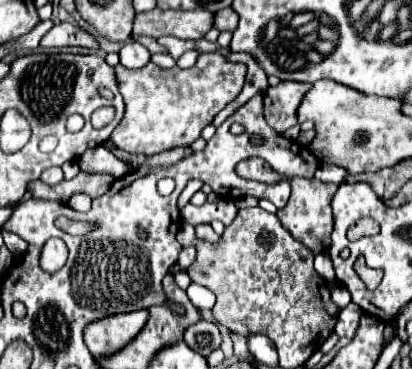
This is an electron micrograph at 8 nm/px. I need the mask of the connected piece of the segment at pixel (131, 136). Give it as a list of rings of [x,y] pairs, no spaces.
[[[201,53],[191,69],[161,69],[149,61],[141,69],[129,71],[117,65],[115,71],[125,101],[125,117],[115,127],[111,141],[127,153],[155,155],[173,147],[189,147],[201,135],[201,129],[241,93],[247,67],[227,61],[221,53]]]

